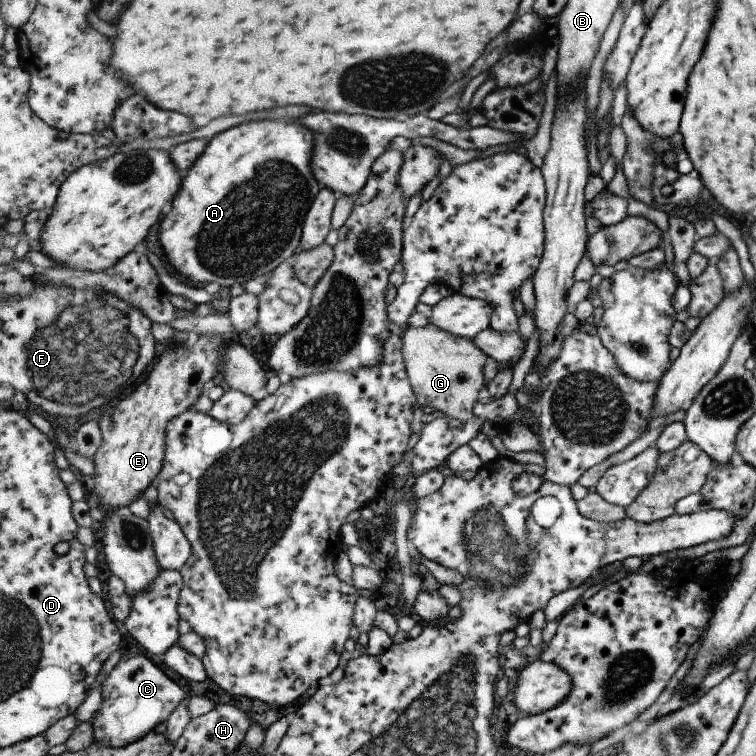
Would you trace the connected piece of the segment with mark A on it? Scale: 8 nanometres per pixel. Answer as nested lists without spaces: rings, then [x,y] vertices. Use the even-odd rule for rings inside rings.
[[[257,120],[249,122],[237,128],[231,128],[215,140],[211,140],[207,150],[199,156],[199,160],[183,175],[184,180],[181,190],[171,202],[170,210],[167,216],[160,222],[158,238],[161,240],[161,248],[170,264],[180,271],[183,277],[193,282],[215,282],[221,287],[230,288],[235,284],[245,284],[259,276],[271,274],[275,268],[279,268],[287,258],[295,255],[302,246],[304,224],[308,217],[308,212],[317,198],[322,185],[315,176],[311,162],[314,159],[315,152],[315,133],[310,128],[305,128],[299,122],[285,122],[285,120]]]

